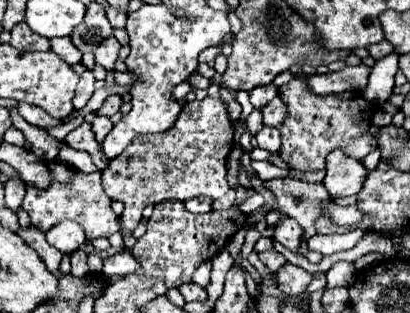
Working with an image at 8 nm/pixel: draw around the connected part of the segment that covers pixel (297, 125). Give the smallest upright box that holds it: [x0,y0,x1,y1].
[279,78,377,172]

